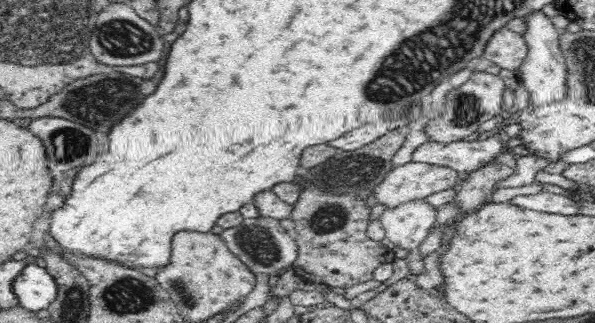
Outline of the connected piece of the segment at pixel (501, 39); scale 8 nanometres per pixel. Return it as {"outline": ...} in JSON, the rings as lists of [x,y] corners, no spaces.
{"outline":[[[503,28],[493,35],[484,56],[502,69],[517,72],[527,60],[528,43],[523,34]]]}

